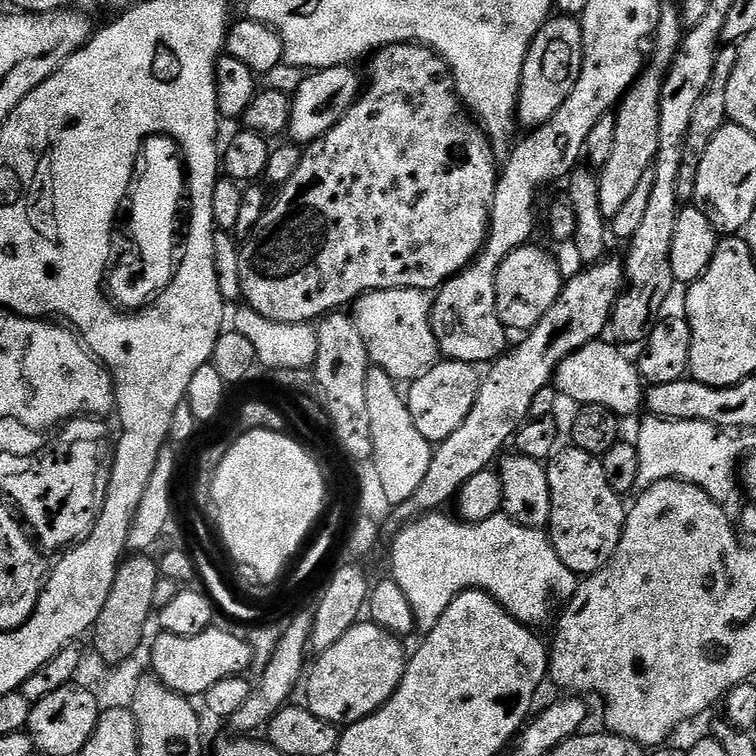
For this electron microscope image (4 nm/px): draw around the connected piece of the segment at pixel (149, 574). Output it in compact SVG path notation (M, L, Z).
M132 554L116 569L114 586L106 594L106 606L98 614L96 626L90 633L94 650L110 665L120 665L138 650L142 630L148 618L154 614L154 594L160 580L160 565L148 554Z

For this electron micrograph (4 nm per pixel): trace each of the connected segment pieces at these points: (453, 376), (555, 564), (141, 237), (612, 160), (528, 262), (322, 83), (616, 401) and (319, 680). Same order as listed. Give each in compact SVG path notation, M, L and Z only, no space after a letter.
M444 358L429 372L422 374L422 378L411 381L407 385L406 399L419 434L433 446L450 438L450 434L454 434L454 430L466 422L466 414L470 414L474 398L478 398L481 379L481 373L473 365Z
M429 514L404 525L395 533L392 544L391 579L402 586L402 594L411 602L416 615L416 628L421 633L434 630L438 618L458 598L458 594L469 590L487 592L503 606L518 622L529 626L540 626L548 620L552 612L552 599L555 596L570 598L576 592L578 577L566 566L562 566L562 558L554 550L552 540L547 531L538 528L527 528L501 514L486 522L465 524L459 518L451 520L444 514Z
M155 140L150 145L145 163L144 182L140 186L134 208L134 222L136 222L134 232L142 248L142 260L126 262L112 282L118 314L122 314L122 308L126 313L139 312L147 304L152 303L162 290L166 290L166 286L172 281L174 271L172 246L176 234L176 211L179 210L180 200L185 195L180 188L180 164L176 164L176 150L168 140Z
M665 3L660 9L660 21L656 24L656 35L650 48L650 63L615 109L614 146L610 150L610 158L606 158L606 162L598 168L598 203L602 206L605 218L618 214L618 210L622 210L622 205L630 199L632 191L638 187L642 174L652 171L652 164L658 154L660 91L685 31L679 7L675 3Z
M536 242L524 244L518 250L514 250L498 266L496 275L496 305L498 306L498 318L504 323L505 329L517 328L520 334L527 333L535 324L542 322L546 310L558 302L558 294L564 289L566 283L565 273L560 273L560 264L544 248L539 248Z
M339 64L333 68L318 68L305 75L302 86L292 95L292 109L287 135L291 143L307 146L322 138L355 106L360 99L362 80L355 67Z
M601 338L582 346L570 358L560 363L554 377L555 387L561 397L569 396L576 406L593 404L609 408L619 418L632 416L646 404L646 385L640 379L639 367L624 352L615 348L615 343L607 344Z
M371 622L355 624L334 646L319 653L306 676L306 706L318 718L337 726L356 724L377 712L396 693L404 677L406 652L401 637Z

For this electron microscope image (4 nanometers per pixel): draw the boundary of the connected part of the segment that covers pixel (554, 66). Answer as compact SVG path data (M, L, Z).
M563 14L549 18L542 26L542 30L538 30L526 54L520 83L519 123L523 127L525 124L525 129L531 130L548 121L554 110L558 110L558 106L566 102L566 94L574 90L574 82L578 82L578 74L581 70L582 30L579 19Z

